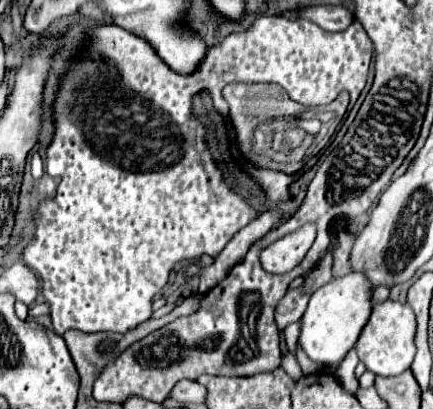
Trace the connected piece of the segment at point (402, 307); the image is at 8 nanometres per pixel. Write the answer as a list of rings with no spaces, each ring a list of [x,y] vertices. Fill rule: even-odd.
[[[385,300],[373,306],[369,322],[363,326],[361,336],[355,344],[359,360],[379,376],[397,376],[405,372],[415,358],[415,328],[417,320],[413,316],[413,308],[409,304],[401,304],[397,300]]]

